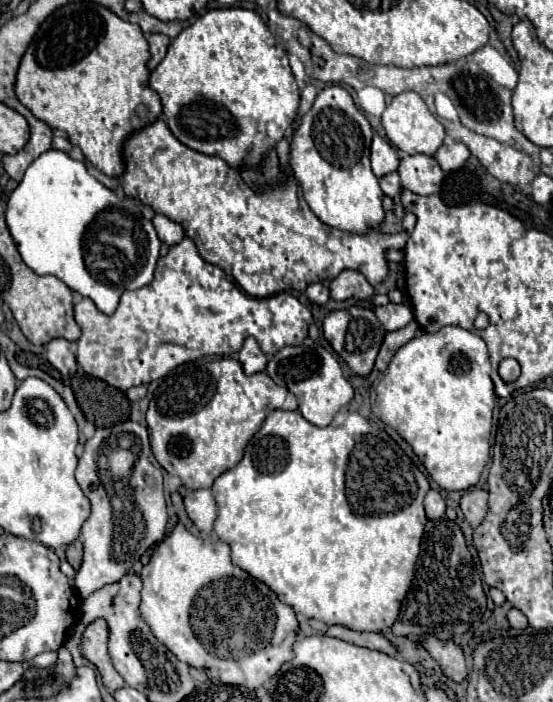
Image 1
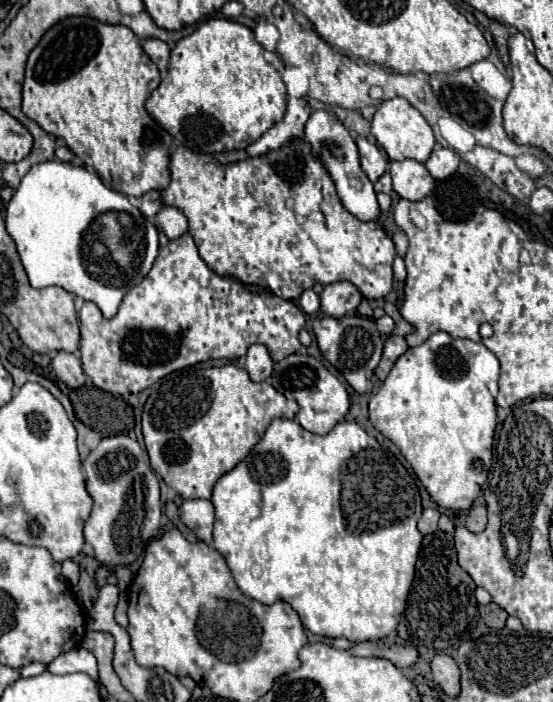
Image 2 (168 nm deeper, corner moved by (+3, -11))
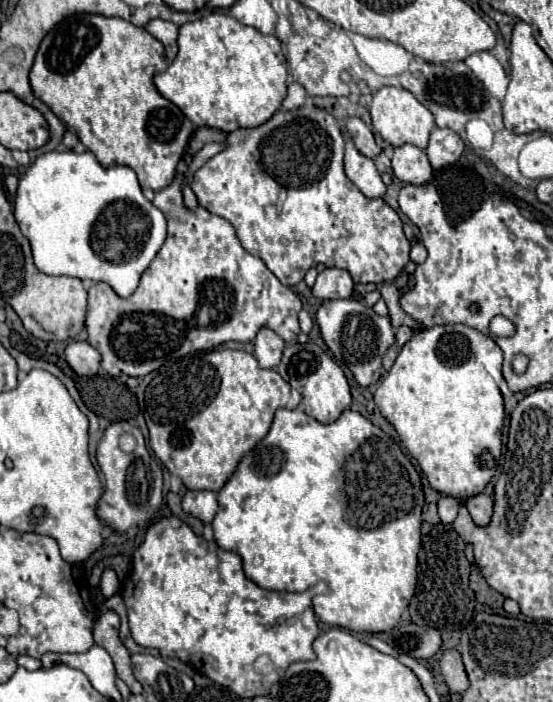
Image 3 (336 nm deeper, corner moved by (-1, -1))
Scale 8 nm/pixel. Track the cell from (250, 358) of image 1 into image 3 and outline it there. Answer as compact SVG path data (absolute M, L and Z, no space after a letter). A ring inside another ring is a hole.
M261 328L255 338L255 358L261 368L275 368L281 362L285 342L269 328Z

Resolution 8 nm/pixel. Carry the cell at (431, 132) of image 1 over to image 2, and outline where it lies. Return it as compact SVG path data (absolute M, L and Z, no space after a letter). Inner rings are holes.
M391 98L379 104L373 120L371 120L371 134L375 136L377 144L387 152L389 160L405 160L413 158L417 162L425 162L435 146L435 136L427 120L415 110L405 98Z

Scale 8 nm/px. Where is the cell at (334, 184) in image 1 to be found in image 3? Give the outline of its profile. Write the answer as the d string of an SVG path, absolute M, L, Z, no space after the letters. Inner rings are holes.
M351 138L345 140L345 174L367 198L381 198L387 190L373 160L363 156Z

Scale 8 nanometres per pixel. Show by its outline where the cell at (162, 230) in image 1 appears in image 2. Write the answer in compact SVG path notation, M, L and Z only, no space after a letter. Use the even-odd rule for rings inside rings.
M165 206L157 216L155 216L155 226L167 234L169 240L179 238L181 234L187 232L187 218L181 210L173 206Z

